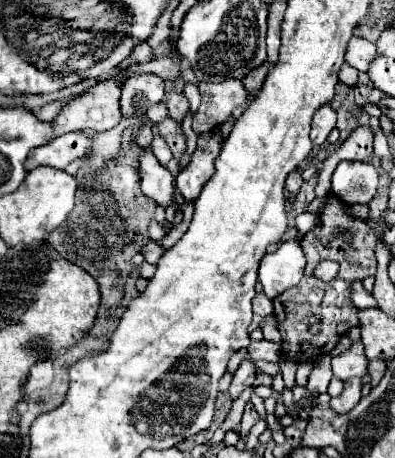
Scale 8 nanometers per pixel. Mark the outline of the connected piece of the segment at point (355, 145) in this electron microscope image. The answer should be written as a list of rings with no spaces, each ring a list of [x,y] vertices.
[[[360,125],[358,129],[354,129],[350,133],[348,139],[344,139],[340,143],[340,147],[322,163],[316,165],[316,169],[320,169],[320,177],[318,177],[318,185],[316,185],[316,197],[326,197],[330,193],[330,177],[336,169],[336,165],[342,159],[358,159],[358,161],[366,161],[368,157],[372,157],[374,147],[372,147],[372,129],[368,125]]]

